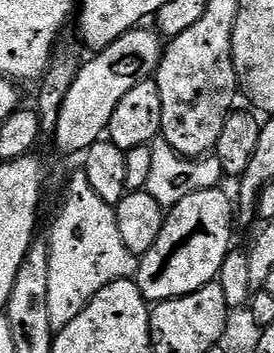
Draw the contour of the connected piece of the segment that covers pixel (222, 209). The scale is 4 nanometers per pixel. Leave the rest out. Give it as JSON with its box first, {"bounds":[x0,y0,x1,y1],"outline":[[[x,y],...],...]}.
{"bounds":[135,187,235,303],"outline":[[[218,187],[187,195],[187,199],[168,210],[163,231],[159,231],[159,239],[155,239],[155,247],[140,257],[137,266],[135,280],[146,301],[160,303],[186,297],[218,280],[223,259],[227,259],[234,244],[235,205],[230,194],[228,197],[223,190]]]}

